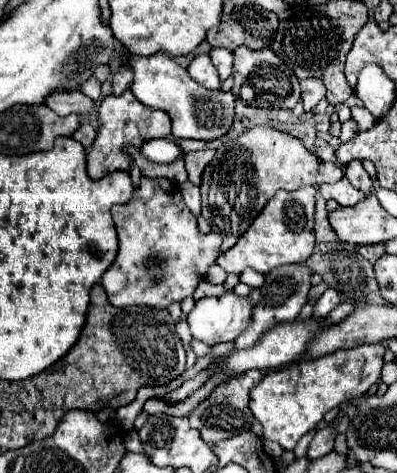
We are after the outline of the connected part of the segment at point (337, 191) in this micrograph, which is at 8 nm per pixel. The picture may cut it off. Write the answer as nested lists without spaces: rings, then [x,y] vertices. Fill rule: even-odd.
[[[342,177],[338,183],[332,185],[320,185],[320,193],[324,195],[324,199],[336,199],[342,207],[354,207],[366,197],[366,193],[352,187],[346,177]]]

